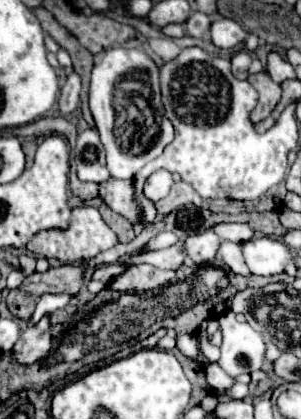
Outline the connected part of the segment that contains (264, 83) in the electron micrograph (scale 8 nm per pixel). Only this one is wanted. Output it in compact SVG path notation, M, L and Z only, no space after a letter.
M261 71L257 75L249 75L247 79L259 93L259 103L251 113L251 121L259 123L261 119L269 117L269 113L275 109L275 105L281 99L281 87L277 83L273 83L273 79L269 77L267 71Z

